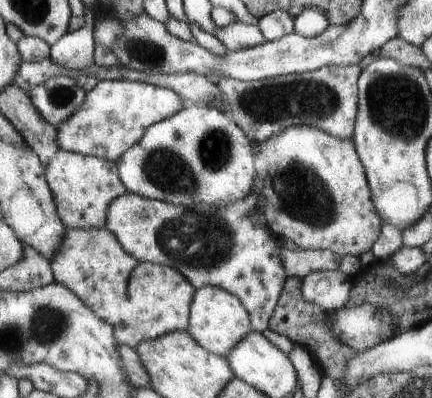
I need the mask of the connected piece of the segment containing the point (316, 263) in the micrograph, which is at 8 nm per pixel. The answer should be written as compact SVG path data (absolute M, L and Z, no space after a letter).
M280 243L279 255L287 277L303 278L309 273L332 270L336 267L337 255L330 250L293 251Z

